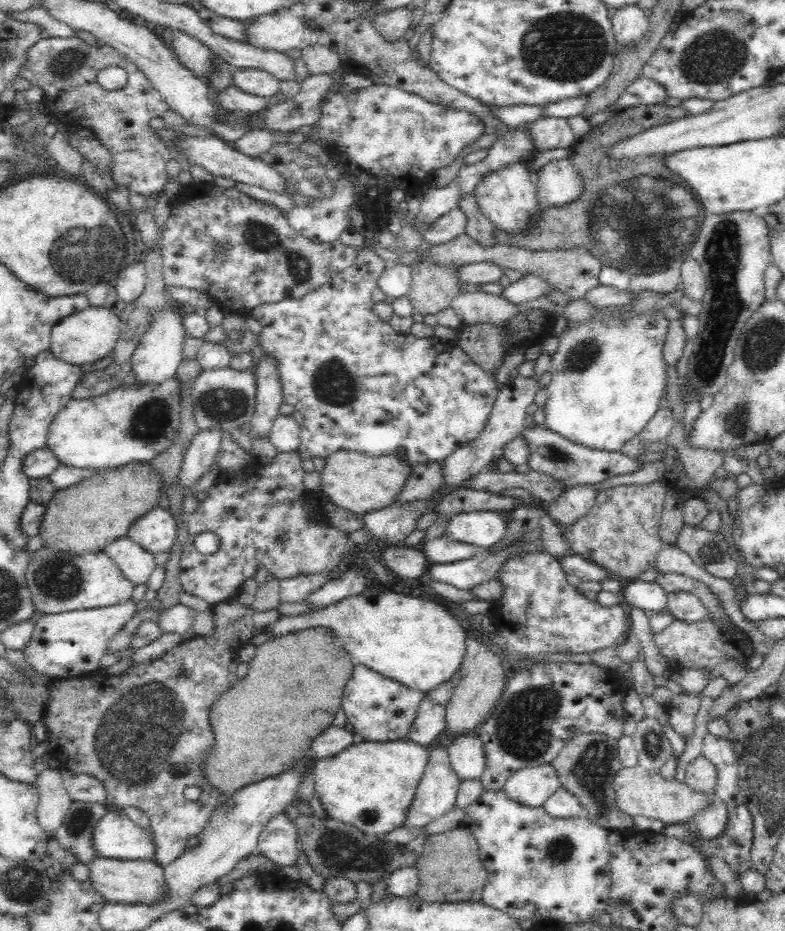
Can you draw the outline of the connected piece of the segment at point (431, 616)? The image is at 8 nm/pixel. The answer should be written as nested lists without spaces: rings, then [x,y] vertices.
[[[383,589],[376,595],[361,593],[346,596],[344,600],[339,600],[321,609],[308,610],[296,616],[281,616],[266,629],[270,631],[272,638],[278,638],[284,634],[312,627],[324,627],[332,630],[332,634],[342,641],[344,651],[350,654],[353,662],[360,663],[392,680],[397,680],[408,688],[417,688],[425,693],[436,688],[438,684],[451,680],[452,674],[461,668],[460,664],[466,648],[464,642],[466,632],[462,630],[460,621],[454,619],[444,607],[434,601],[424,601],[417,596],[398,594],[397,590]]]

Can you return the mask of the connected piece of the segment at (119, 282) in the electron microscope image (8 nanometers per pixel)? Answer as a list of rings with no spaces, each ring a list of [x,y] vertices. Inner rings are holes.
[[[136,260],[129,266],[125,264],[114,280],[116,292],[125,303],[136,300],[144,291],[146,282],[146,264]]]

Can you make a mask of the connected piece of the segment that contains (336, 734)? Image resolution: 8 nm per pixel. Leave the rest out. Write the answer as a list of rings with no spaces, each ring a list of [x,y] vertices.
[[[330,725],[311,744],[311,755],[316,759],[334,757],[354,743],[355,733],[351,728]]]

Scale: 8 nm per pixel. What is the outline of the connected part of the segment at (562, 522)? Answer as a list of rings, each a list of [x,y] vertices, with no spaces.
[[[592,485],[570,487],[550,502],[547,513],[562,528],[572,526],[593,507],[596,495]]]

